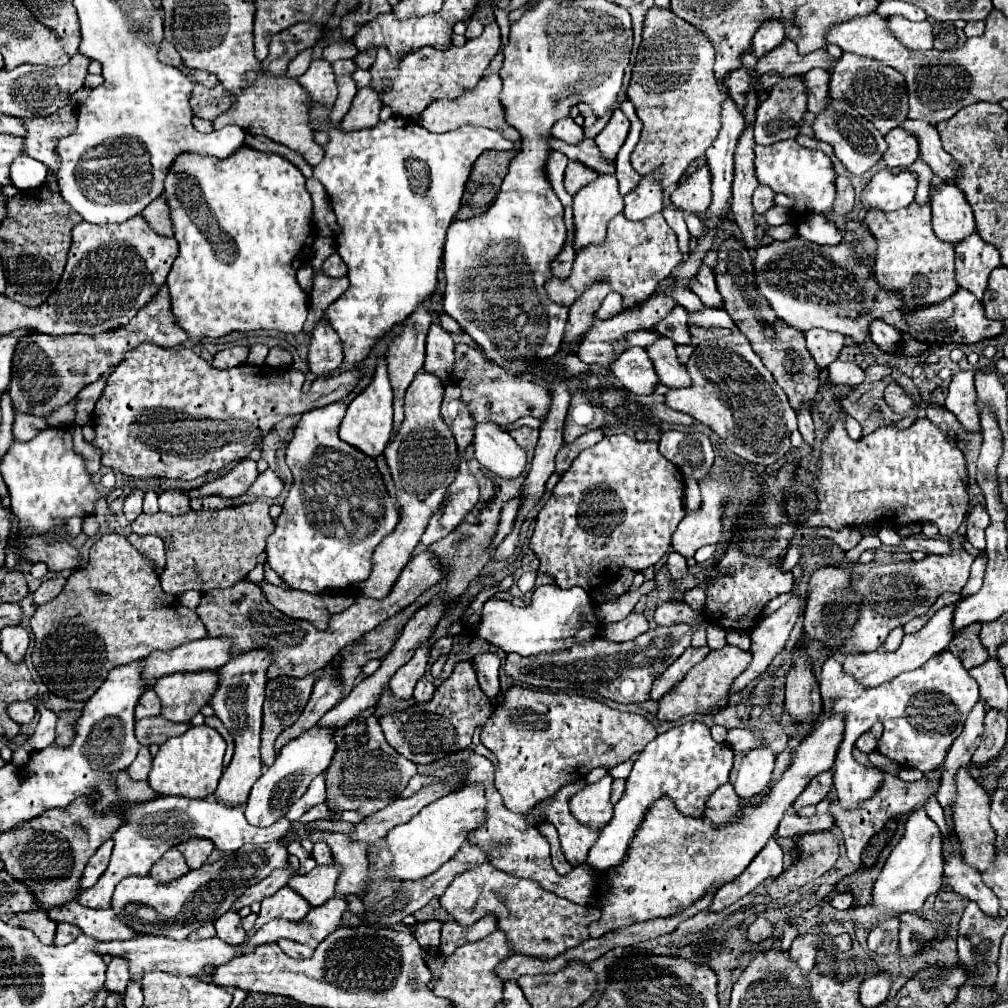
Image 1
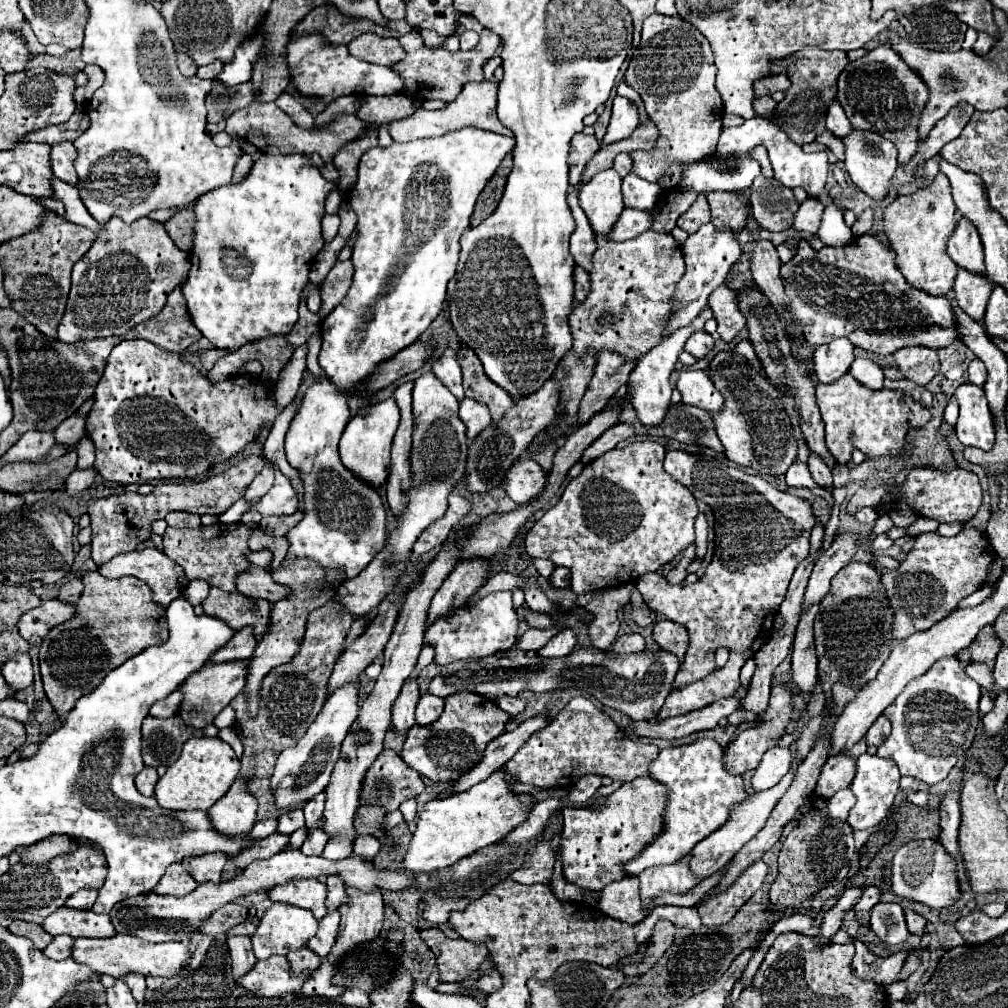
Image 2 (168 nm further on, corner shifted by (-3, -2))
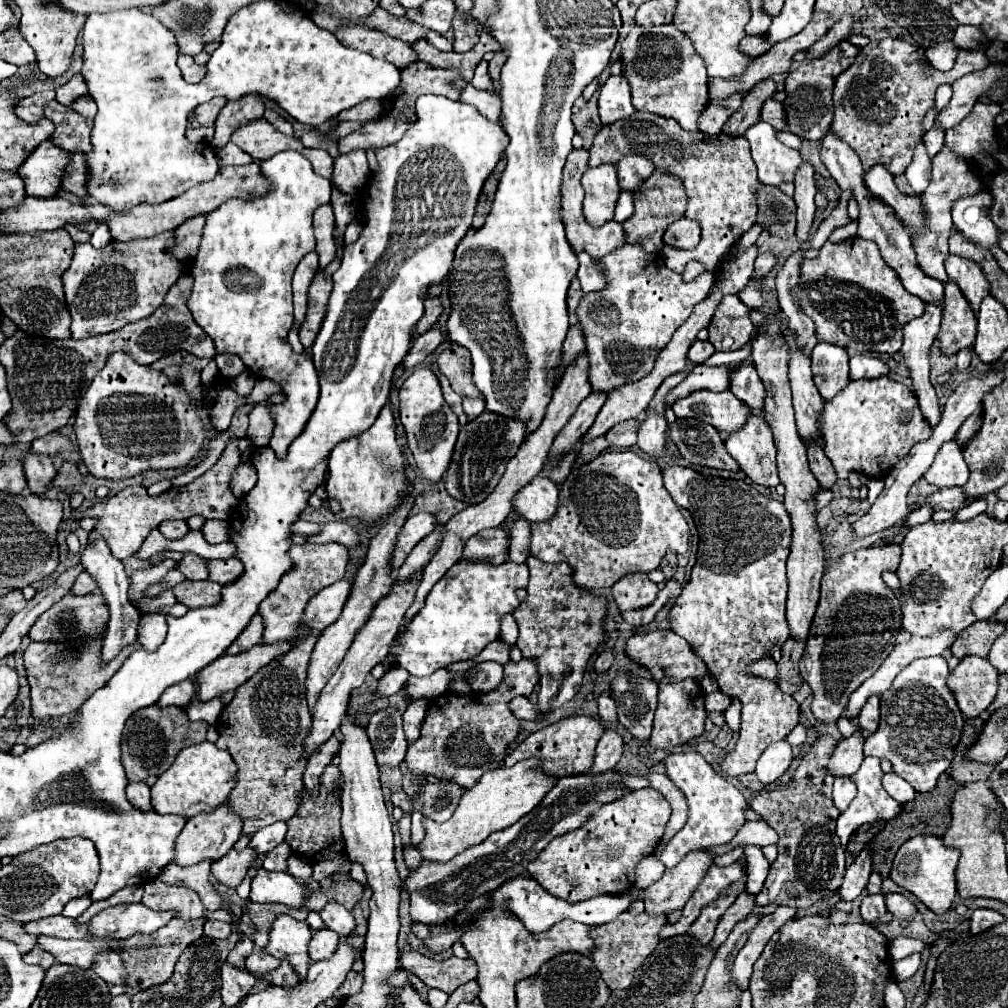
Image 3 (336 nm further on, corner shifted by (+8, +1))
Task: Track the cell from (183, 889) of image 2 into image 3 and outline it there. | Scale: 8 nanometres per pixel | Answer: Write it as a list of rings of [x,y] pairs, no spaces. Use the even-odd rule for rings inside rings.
[[[158,879],[144,885],[142,903],[150,909],[172,909],[180,913],[176,915],[180,919],[198,919],[206,915],[196,891],[190,891],[188,887],[170,887]]]

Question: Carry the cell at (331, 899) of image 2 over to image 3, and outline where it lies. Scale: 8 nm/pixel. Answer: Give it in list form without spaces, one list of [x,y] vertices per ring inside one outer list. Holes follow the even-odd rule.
[[[330,901],[330,903],[320,911],[320,917],[322,917],[322,921],[326,923],[326,927],[332,929],[332,931],[336,931],[338,935],[348,935],[348,933],[356,927],[352,913],[350,913],[346,907],[342,907],[342,905],[334,903],[334,901]]]

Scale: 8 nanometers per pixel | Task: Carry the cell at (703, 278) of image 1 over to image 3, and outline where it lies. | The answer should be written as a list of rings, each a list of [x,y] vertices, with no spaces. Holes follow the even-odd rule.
[[[724,295],[716,307],[716,313],[708,325],[708,341],[716,347],[716,351],[734,351],[750,341],[752,321],[748,319],[748,307],[736,295]]]

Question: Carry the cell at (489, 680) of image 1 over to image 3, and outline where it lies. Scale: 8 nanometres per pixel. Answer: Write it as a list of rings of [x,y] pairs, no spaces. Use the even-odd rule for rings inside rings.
[[[522,695],[514,697],[514,699],[508,703],[508,707],[510,707],[512,715],[516,715],[518,719],[526,719],[526,721],[544,719],[544,715],[540,715],[540,713],[534,709],[534,705],[532,705],[526,697],[522,697]]]

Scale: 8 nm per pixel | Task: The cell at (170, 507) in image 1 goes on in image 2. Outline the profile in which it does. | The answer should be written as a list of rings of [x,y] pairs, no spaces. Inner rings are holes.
[[[185,512],[167,514],[165,522],[167,522],[171,528],[199,528],[199,526],[201,526],[201,518],[199,518],[199,516],[195,516],[195,514],[185,514]]]

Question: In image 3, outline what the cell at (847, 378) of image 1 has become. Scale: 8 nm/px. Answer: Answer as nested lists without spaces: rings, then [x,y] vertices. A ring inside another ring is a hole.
[[[870,355],[850,357],[850,377],[852,379],[878,379],[888,373],[888,365]]]

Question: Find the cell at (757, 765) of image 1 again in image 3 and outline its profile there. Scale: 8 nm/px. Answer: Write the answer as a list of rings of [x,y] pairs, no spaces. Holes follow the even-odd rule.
[[[776,741],[764,749],[756,763],[756,777],[760,783],[770,785],[778,777],[784,775],[784,771],[790,767],[792,761],[792,747],[786,741]]]

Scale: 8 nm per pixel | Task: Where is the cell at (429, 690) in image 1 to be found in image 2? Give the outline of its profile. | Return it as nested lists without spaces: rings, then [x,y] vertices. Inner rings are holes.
[[[431,694],[421,696],[419,702],[417,702],[417,712],[415,712],[417,724],[419,724],[419,726],[429,726],[429,724],[433,724],[433,722],[441,716],[443,706],[445,706],[445,700],[441,700],[441,698],[437,698],[437,696],[431,696]]]

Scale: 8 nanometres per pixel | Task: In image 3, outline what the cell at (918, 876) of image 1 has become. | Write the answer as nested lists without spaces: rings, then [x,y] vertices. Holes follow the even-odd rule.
[[[918,835],[914,839],[908,839],[902,843],[900,851],[894,857],[890,879],[904,887],[906,891],[914,893],[930,911],[944,913],[950,909],[954,897],[956,897],[956,881],[954,881],[954,869],[958,863],[960,853],[956,849],[948,849],[940,837],[934,835]]]

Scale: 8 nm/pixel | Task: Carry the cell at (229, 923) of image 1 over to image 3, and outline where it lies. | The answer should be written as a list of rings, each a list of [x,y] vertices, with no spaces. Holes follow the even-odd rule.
[[[228,961],[222,965],[222,1001],[226,1007],[236,1005],[242,997],[248,995],[250,987],[256,983],[256,977],[250,975],[246,969],[238,969]]]

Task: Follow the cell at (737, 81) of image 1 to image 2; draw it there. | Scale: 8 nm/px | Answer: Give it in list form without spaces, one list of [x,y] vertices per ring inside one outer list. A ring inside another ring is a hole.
[[[761,96],[761,98],[755,98],[755,102],[753,102],[757,116],[773,116],[775,106],[777,106],[777,102],[771,96]]]

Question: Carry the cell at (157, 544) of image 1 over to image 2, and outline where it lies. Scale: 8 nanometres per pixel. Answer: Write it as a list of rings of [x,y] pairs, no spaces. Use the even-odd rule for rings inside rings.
[[[155,546],[153,548],[145,548],[145,550],[135,550],[133,554],[119,554],[115,558],[111,558],[109,562],[105,562],[99,572],[105,578],[121,578],[121,576],[135,576],[139,580],[143,580],[151,592],[153,592],[153,602],[167,608],[175,598],[181,598],[189,580],[185,578],[181,566],[177,562],[173,562],[169,556],[165,556],[163,552],[159,552]]]

